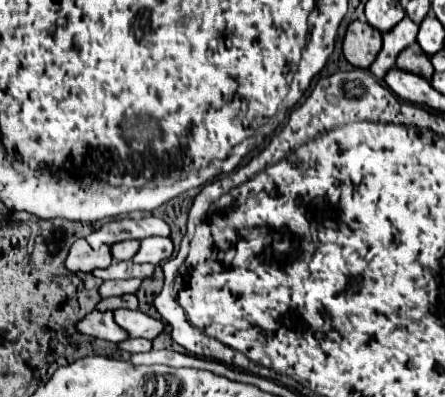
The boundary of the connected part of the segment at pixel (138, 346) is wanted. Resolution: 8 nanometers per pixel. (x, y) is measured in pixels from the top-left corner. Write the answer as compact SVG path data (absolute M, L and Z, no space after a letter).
M126 339L118 345L120 351L128 351L128 353L146 353L152 349L152 341L146 339Z

